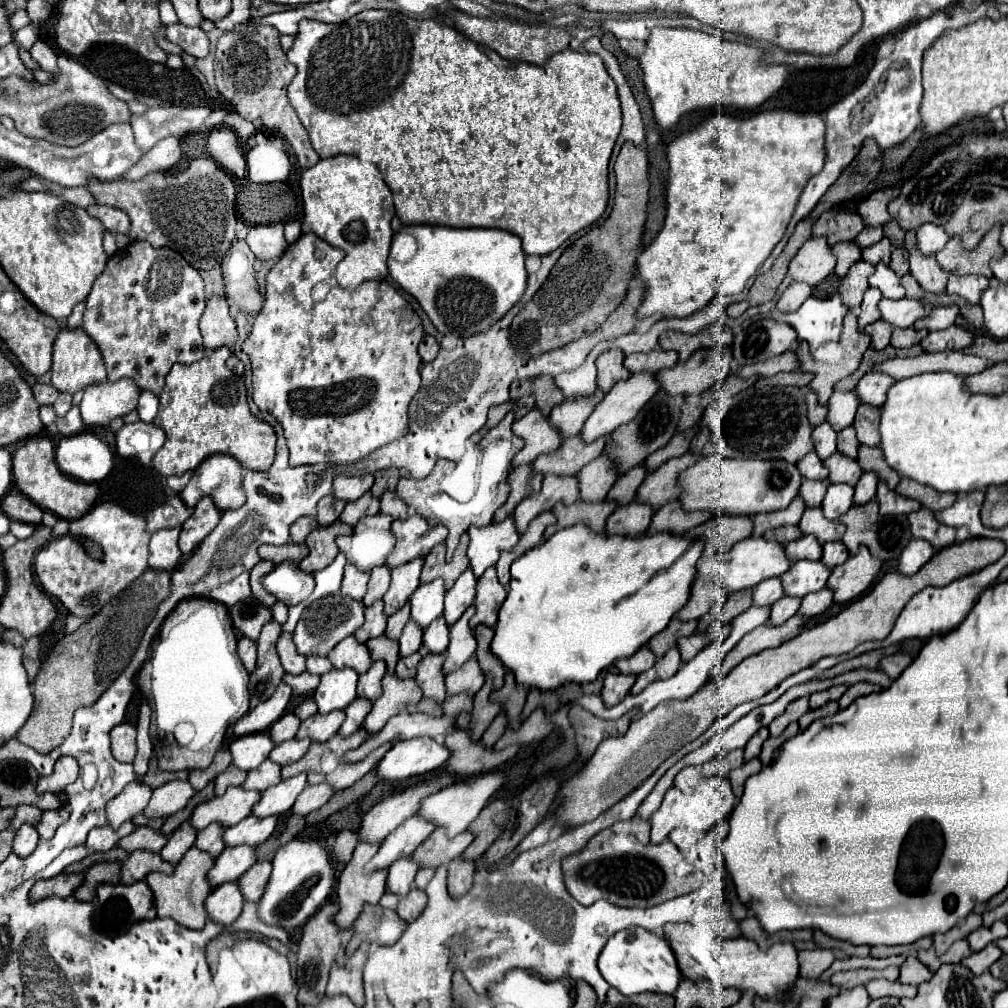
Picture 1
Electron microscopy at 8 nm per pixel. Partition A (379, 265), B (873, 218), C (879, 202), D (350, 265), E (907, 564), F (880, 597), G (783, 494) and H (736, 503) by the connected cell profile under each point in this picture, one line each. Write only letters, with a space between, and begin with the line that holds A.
A D
B C
E
F
G H

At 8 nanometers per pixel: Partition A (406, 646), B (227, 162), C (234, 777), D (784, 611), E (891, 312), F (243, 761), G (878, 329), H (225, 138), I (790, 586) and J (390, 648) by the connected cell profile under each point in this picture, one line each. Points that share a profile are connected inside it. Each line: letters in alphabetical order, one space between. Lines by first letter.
A
B H
C
D
E
F
G
I
J

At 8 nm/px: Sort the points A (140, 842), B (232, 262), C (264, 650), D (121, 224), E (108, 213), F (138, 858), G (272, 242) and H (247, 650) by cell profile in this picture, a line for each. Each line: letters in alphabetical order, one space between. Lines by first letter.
A
B
C
D E
F
G
H

